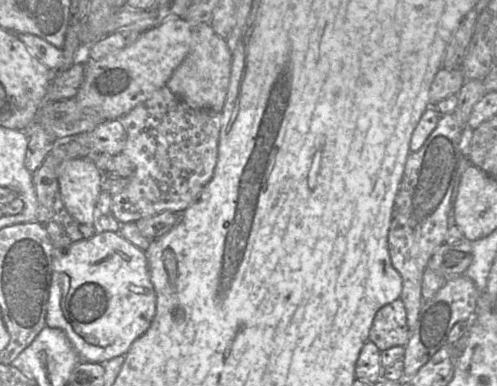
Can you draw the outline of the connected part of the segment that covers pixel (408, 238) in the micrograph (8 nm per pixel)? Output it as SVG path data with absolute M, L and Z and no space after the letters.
M454 113L439 116L434 131L423 146L408 155L395 198L388 233L388 250L391 263L402 278L400 299L406 307L409 329L414 328L422 306L424 271L436 249L446 242L450 200L462 160L460 140L463 127L458 124Z

